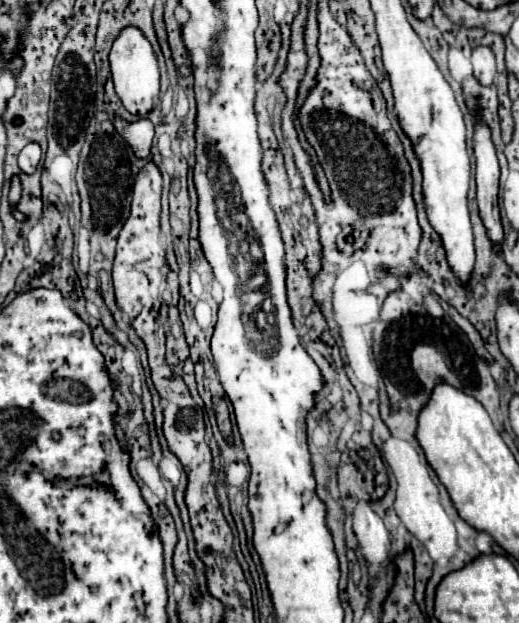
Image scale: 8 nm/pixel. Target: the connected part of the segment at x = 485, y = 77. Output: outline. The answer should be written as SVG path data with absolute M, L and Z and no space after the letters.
M488 46L474 48L474 52L472 52L472 66L474 66L474 76L482 84L492 84L494 82L494 76L496 76L496 56L494 56L492 48L488 48Z

